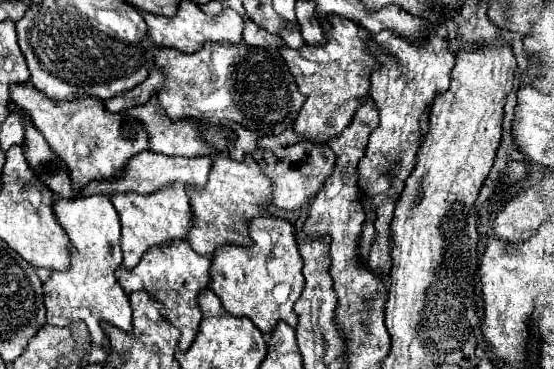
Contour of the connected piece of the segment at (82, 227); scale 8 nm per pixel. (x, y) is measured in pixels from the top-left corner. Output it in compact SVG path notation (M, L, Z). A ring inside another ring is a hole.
M88 195L88 197L80 197L80 199L60 199L54 203L54 213L70 237L72 263L70 263L70 269L66 273L52 273L52 277L44 285L46 323L66 327L66 325L74 325L76 321L84 321L88 331L90 331L92 343L102 345L110 353L110 345L106 341L108 337L106 337L102 323L110 323L126 333L130 333L130 329L132 329L132 313L130 313L128 295L122 291L122 287L118 285L118 279L116 279L116 269L122 265L118 213L116 213L110 197L106 197L106 195Z

